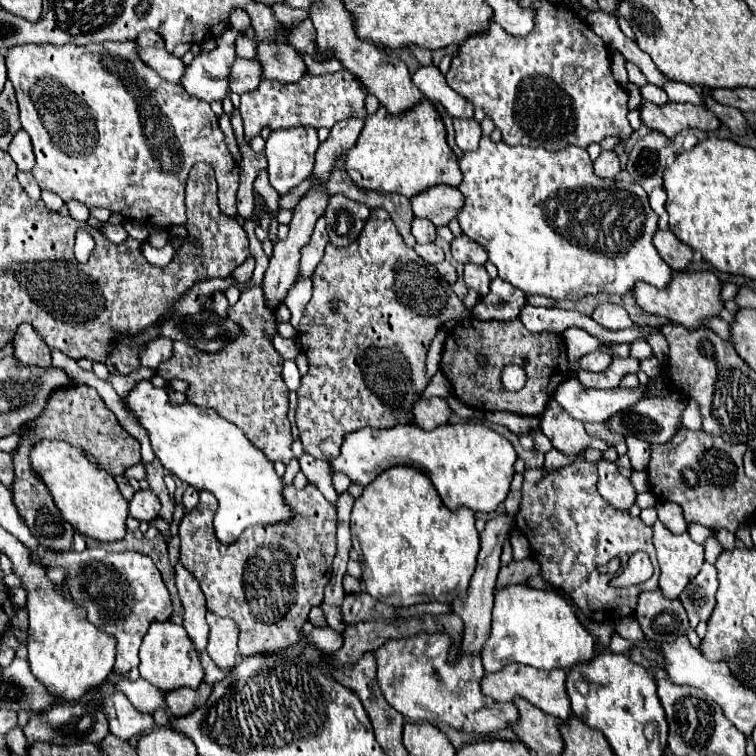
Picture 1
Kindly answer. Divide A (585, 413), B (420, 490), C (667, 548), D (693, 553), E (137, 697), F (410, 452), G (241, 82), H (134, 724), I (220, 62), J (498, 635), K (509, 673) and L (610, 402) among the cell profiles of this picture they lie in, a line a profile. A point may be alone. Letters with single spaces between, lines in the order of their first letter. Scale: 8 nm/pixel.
A L
B
C D
E
F
G
H
I
J
K

